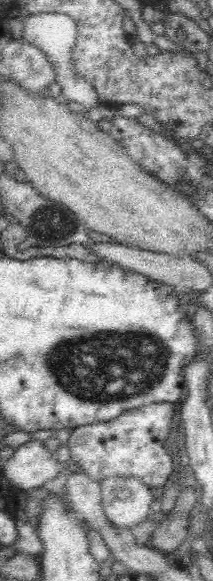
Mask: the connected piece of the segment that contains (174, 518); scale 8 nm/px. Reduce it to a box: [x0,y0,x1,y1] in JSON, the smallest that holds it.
[147,487,197,552]

